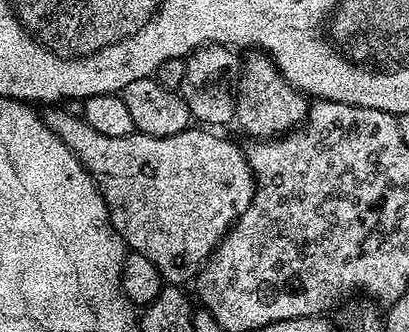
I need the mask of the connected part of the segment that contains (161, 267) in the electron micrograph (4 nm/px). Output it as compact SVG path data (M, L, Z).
M48 108L43 111L42 117L44 123L53 130L58 137L66 144L66 148L70 148L70 152L74 152L74 156L78 156L78 160L87 170L88 175L96 182L96 187L100 189L100 195L106 200L108 211L110 212L110 220L112 226L120 234L125 247L129 251L146 256L146 260L150 260L154 264L154 268L158 268L161 279L168 284L184 284L184 281L195 279L199 269L208 261L216 245L220 243L220 239L232 229L233 222L239 218L242 212L246 212L246 208L252 199L254 183L252 181L252 169L248 167L248 156L243 149L239 150L234 143L228 138L219 138L219 133L213 132L208 128L189 128L178 132L174 136L150 136L133 132L126 136L102 136L102 132L98 132L95 128L90 128L90 124L84 122L83 117L67 114L64 108Z

